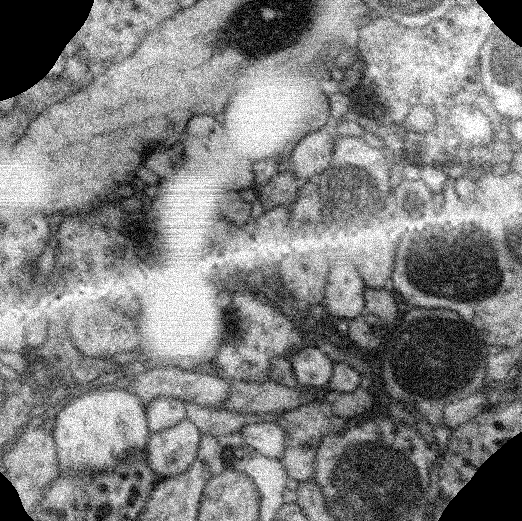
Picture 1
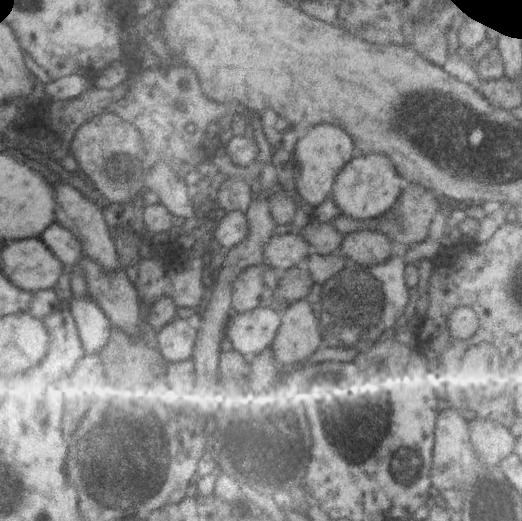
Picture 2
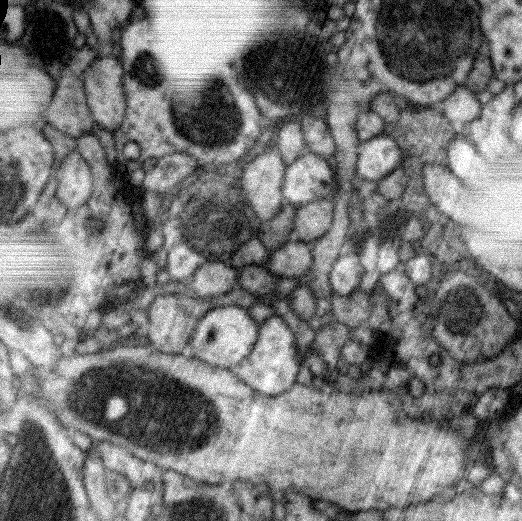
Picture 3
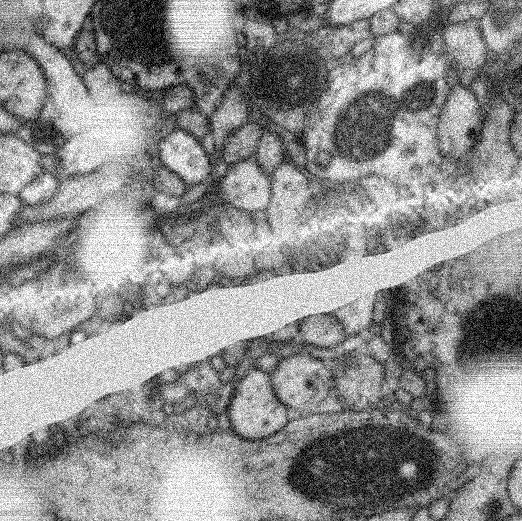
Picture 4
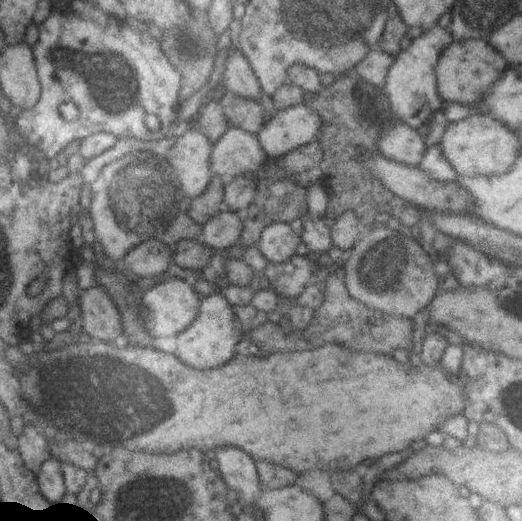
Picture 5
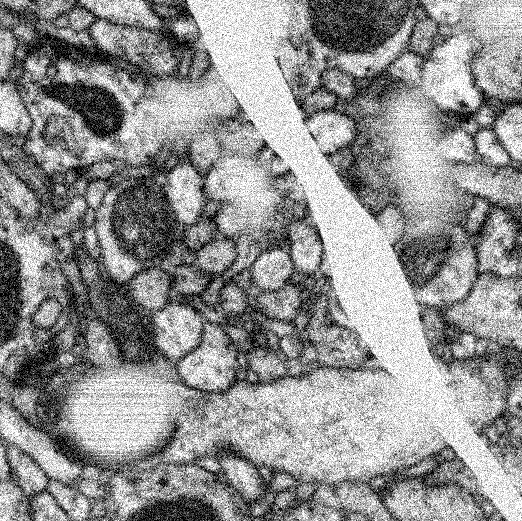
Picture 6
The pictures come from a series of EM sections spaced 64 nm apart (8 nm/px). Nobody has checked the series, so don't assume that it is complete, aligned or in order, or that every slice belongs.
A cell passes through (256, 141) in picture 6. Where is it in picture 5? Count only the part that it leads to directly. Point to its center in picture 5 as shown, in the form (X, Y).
(248, 115)

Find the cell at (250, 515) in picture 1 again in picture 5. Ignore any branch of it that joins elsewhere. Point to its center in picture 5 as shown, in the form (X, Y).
(466, 75)

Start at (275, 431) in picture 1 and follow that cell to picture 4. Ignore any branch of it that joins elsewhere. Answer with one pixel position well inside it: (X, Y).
(82, 154)

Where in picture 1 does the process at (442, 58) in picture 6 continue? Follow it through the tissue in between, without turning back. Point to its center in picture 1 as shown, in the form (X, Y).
(268, 476)

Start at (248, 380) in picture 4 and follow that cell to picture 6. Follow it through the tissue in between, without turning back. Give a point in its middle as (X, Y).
(213, 368)

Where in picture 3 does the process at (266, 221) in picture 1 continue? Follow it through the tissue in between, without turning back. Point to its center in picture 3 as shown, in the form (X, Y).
(293, 261)

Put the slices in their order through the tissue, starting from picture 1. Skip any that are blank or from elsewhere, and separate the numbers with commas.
1, 2, 3, 4, 5, 6

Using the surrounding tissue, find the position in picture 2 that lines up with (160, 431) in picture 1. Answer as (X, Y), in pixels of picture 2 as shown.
(48, 244)

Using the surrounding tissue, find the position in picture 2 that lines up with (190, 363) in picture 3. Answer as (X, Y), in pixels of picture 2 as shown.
(395, 169)

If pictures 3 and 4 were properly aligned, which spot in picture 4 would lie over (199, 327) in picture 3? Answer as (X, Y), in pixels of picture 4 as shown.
(336, 380)

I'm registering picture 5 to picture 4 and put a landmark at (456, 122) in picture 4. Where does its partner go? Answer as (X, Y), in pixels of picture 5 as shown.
(17, 81)

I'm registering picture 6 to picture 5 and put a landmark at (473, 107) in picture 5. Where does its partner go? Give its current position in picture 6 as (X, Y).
(507, 101)

